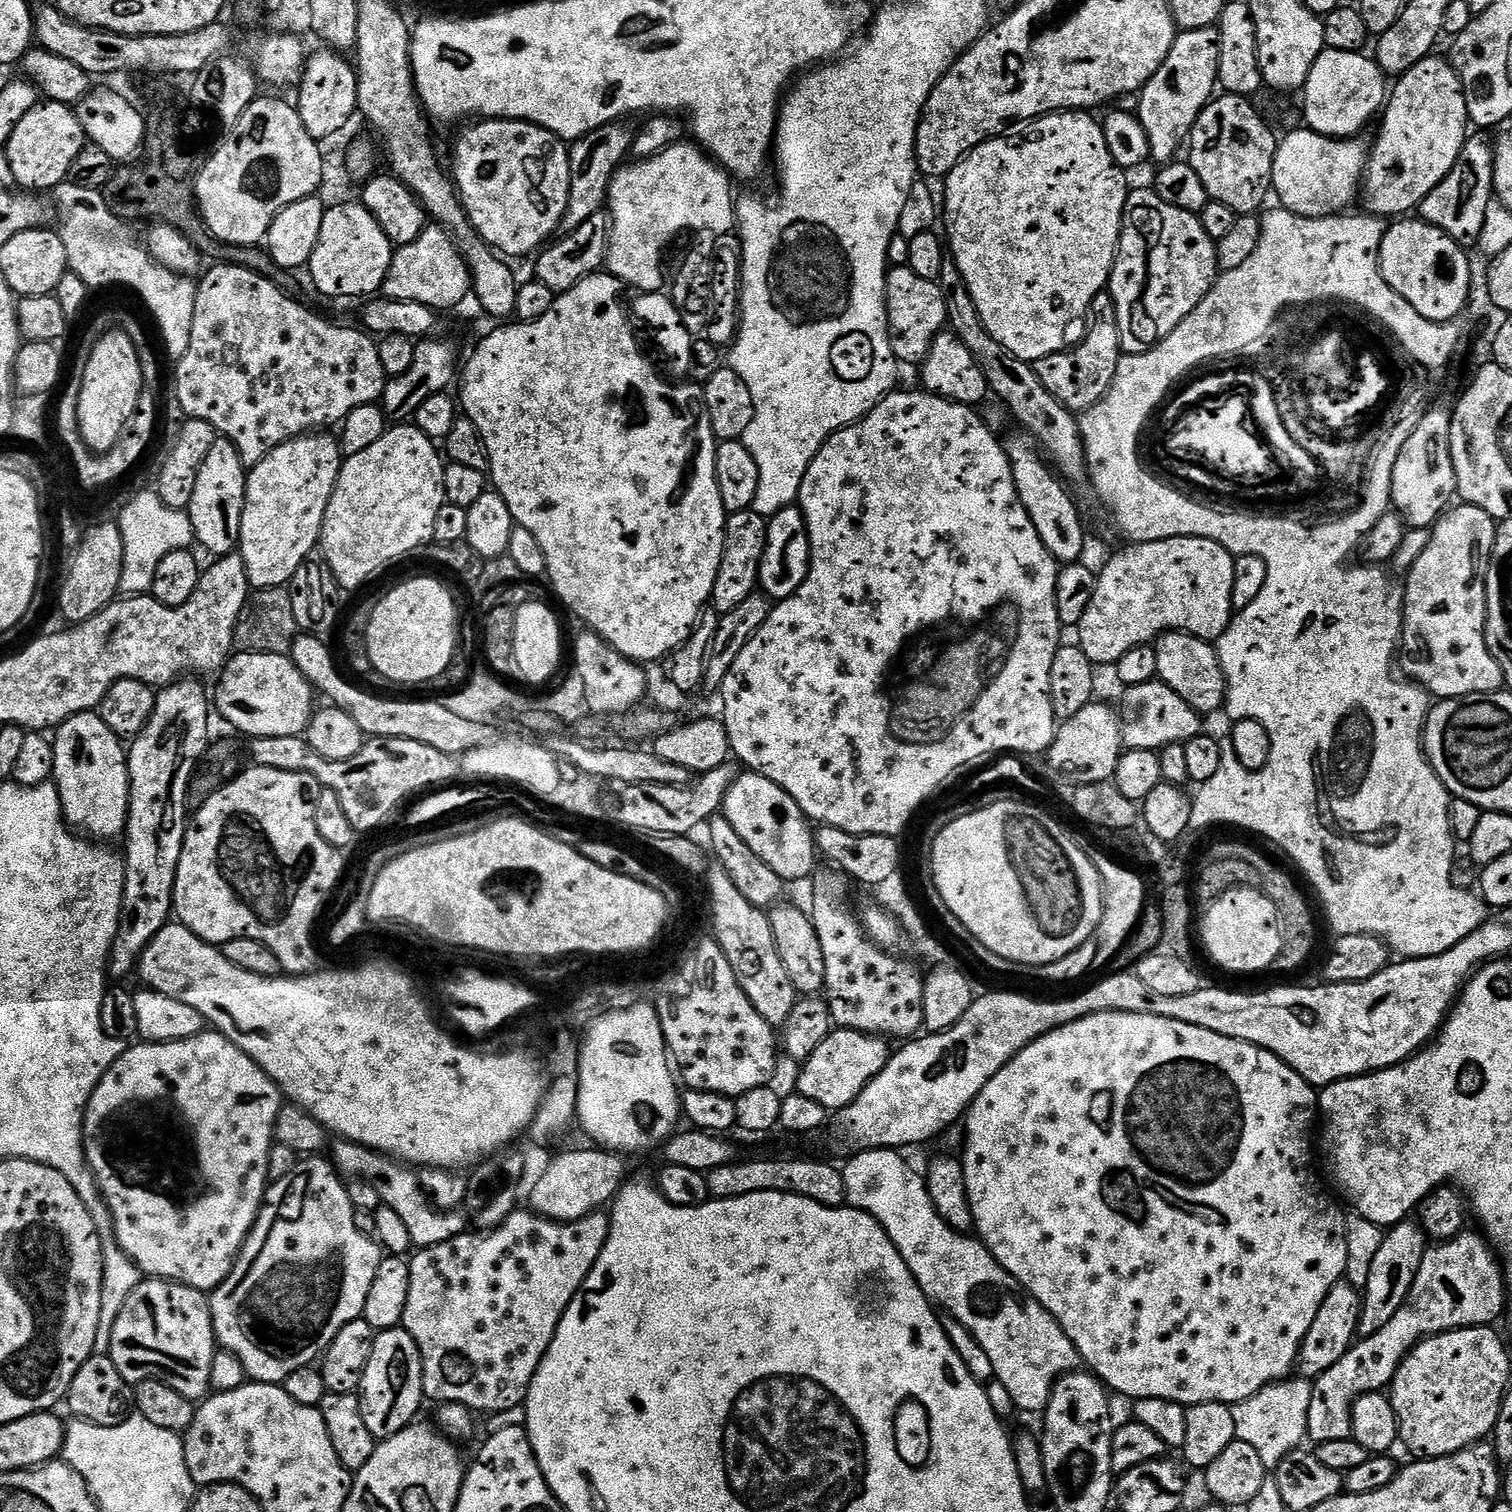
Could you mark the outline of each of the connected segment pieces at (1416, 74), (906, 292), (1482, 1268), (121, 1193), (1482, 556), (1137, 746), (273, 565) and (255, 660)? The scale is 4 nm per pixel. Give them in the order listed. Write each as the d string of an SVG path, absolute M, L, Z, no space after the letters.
M1431 54L1419 61L1409 72L1395 81L1396 89L1388 100L1388 109L1384 112L1384 125L1376 136L1376 145L1371 145L1368 153L1368 166L1364 170L1362 181L1362 204L1369 213L1385 218L1404 218L1415 213L1421 202L1454 170L1458 154L1464 141L1470 135L1470 121L1466 110L1464 87L1458 78L1456 69L1447 59Z
M907 266L889 267L886 282L886 310L892 355L901 365L919 365L927 358L936 335L945 331L948 323L946 301L942 298L939 283L935 280L918 278L918 274L914 274Z
M1465 1230L1452 1240L1429 1247L1402 1310L1398 1310L1378 1334L1357 1339L1330 1370L1315 1377L1308 1414L1309 1441L1321 1444L1351 1437L1352 1403L1362 1394L1387 1389L1401 1362L1421 1340L1439 1332L1452 1332L1455 1328L1478 1328L1497 1323L1495 1320L1504 1312L1504 1270L1493 1245L1476 1232Z
M205 1030L185 1040L165 1044L139 1043L133 1048L132 1045L125 1047L124 1053L110 1066L110 1070L106 1070L84 1110L84 1158L96 1176L96 1184L108 1203L108 1209L112 1211L116 1241L120 1243L120 1249L139 1266L141 1273L148 1278L170 1280L208 1294L228 1277L240 1247L264 1204L264 1194L270 1183L268 1156L272 1153L276 1134L274 1122L282 1107L280 1089L245 1052L230 1042L230 1038L215 1030Z
M1460 502L1449 507L1432 528L1430 546L1422 550L1403 581L1404 630L1398 664L1407 671L1407 679L1440 700L1490 694L1505 687L1504 671L1490 654L1484 633L1486 582L1497 527L1497 521L1478 506Z
M1158 678L1139 684L1133 688L1124 688L1124 712L1122 708L1122 735L1124 748L1128 750L1150 750L1151 752L1170 746L1184 744L1190 738L1201 735L1201 713L1194 711L1170 686Z
M313 430L303 436L295 436L282 446L270 450L270 454L262 458L262 462L251 465L246 486L246 502L242 510L238 551L246 562L248 583L253 589L285 587L292 579L294 570L298 570L304 559L317 551L320 527L336 480L340 476L342 463L339 439L335 435L327 436L328 434L324 430Z
M236 652L218 673L214 708L248 738L299 736L314 711L314 689L287 656L261 652Z

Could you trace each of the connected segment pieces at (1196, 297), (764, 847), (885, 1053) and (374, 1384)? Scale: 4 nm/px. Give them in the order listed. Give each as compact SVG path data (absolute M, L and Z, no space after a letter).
M1133 187L1128 193L1124 207L1124 221L1120 231L1120 250L1116 261L1112 263L1110 291L1118 314L1118 334L1121 353L1133 356L1150 350L1159 340L1165 340L1182 321L1190 315L1206 298L1206 294L1215 284L1218 275L1216 267L1217 241L1202 230L1202 222L1195 212L1178 210L1158 198L1151 187Z
M751 770L741 773L727 791L722 814L741 835L746 846L762 858L774 874L789 884L807 881L813 875L814 834L812 830L810 832L811 823L794 798L777 783Z
M836 1028L828 1035L826 1042L810 1054L799 1065L795 1091L806 1094L813 1102L819 1102L829 1113L839 1113L850 1106L871 1080L886 1066L890 1057L889 1041L866 1032L855 1032L849 1028Z
M402 1326L377 1332L358 1395L362 1422L366 1422L370 1434L374 1434L377 1441L389 1440L419 1417L416 1415L420 1412L420 1403L425 1403L426 1400L420 1351L414 1338L410 1338Z

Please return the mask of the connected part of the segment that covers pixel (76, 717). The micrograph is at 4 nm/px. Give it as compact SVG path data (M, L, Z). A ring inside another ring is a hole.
M99 711L83 712L82 714L74 714L70 718L66 718L66 722L62 722L59 728L55 729L54 735L51 737L54 746L54 770L52 775L58 794L60 795L60 804L64 808L65 821L73 829L79 830L81 833L87 834L96 842L112 842L115 836L123 837L128 826L128 799L130 798L130 774L128 773L128 753L121 737L114 734L114 730L110 730L110 726L106 726L106 722L102 722Z

